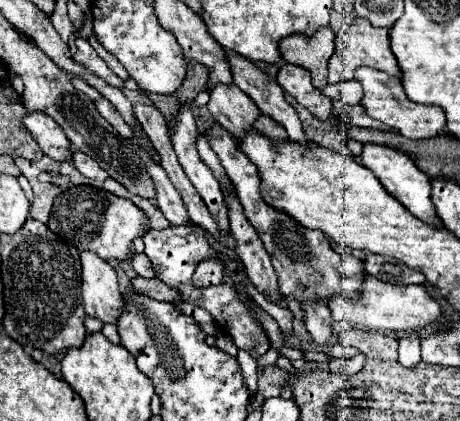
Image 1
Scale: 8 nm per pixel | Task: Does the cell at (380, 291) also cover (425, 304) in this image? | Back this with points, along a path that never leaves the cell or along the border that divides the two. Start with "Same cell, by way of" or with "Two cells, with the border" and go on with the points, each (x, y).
Same cell, by way of (403, 308)

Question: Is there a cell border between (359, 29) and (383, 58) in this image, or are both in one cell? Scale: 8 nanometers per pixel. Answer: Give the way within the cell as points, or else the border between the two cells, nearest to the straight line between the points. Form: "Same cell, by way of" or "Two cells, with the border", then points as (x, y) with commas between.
Same cell, by way of (368, 33)

